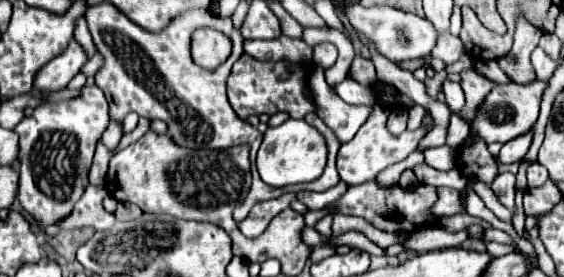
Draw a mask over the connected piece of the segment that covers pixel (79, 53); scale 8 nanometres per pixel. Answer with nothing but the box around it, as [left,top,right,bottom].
[34,40,88,92]

